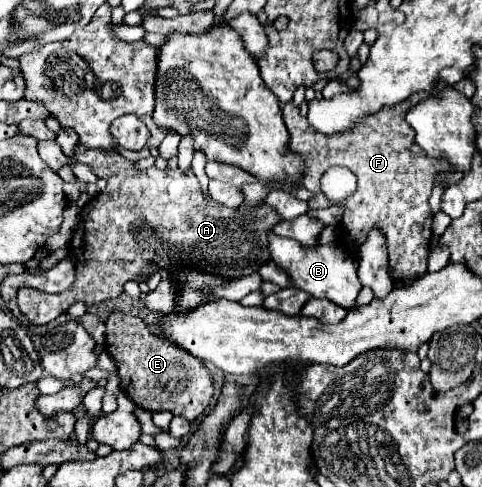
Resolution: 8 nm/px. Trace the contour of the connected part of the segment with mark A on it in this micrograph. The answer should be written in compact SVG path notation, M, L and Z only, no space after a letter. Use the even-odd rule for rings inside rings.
M81 144L75 146L75 160L87 164L99 178L105 178L107 185L81 210L81 220L69 242L69 252L77 260L77 282L71 290L61 294L27 294L27 288L21 288L17 292L19 310L31 324L47 324L75 302L93 306L117 298L127 280L135 280L137 276L147 280L155 272L147 266L149 260L167 270L181 262L193 262L207 272L217 272L227 278L257 272L269 260L265 236L281 218L267 204L259 206L251 218L243 218L239 210L229 210L205 198L191 170L187 174L181 174L179 168L149 168L139 172L113 150L87 150ZM91 262L99 262L99 266L91 266Z

